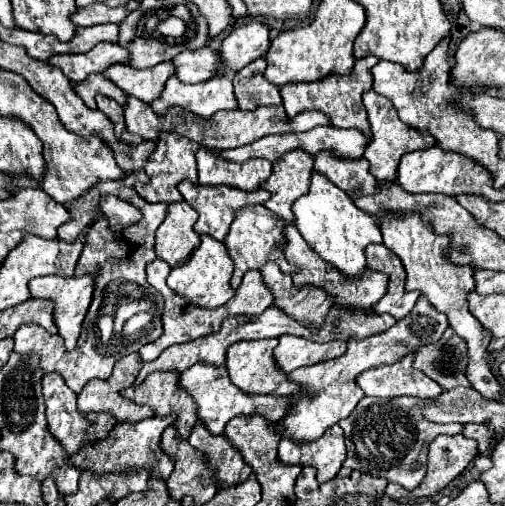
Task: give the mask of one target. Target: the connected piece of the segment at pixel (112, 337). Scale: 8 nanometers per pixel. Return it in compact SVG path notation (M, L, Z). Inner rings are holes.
M144 170L138 172L130 172L126 174L122 180L108 180L108 182L98 182L94 184L90 190L86 190L82 196L68 200L64 204L64 208L70 212L70 220L66 224L62 224L58 228L58 238L62 240L76 240L76 236L90 226L90 222L94 222L96 212L100 212L100 196L102 194L116 194L122 200L128 200L130 204L136 204L136 208L140 208L144 212L144 220L140 220L140 224L132 224L132 228L126 228L124 232L112 232L108 228L108 218L100 216L100 220L96 220L90 228L88 228L88 236L86 236L86 246L84 252L80 254L80 260L76 264L76 274L84 274L84 272L96 272L96 268L100 268L100 276L96 276L96 298L90 304L88 316L84 320L82 326L82 334L80 340L76 344L74 350L66 350L64 340L56 334L48 334L42 326L30 322L30 324L22 324L14 338L14 350L16 352L36 352L40 356L40 368L44 368L44 372L60 372L68 384L68 388L72 388L76 394L88 384L88 380L92 378L100 378L106 380L112 374L114 364L124 358L126 354L138 352L142 346L154 342L156 338L162 336L162 312L164 312L164 298L160 296L160 292L156 292L148 282L146 282L146 264L150 264L156 258L154 252L154 234L156 228L164 222L166 218L166 210L168 204L158 202L158 204L150 204L146 202L136 190L134 190L134 182L146 182L148 176Z

